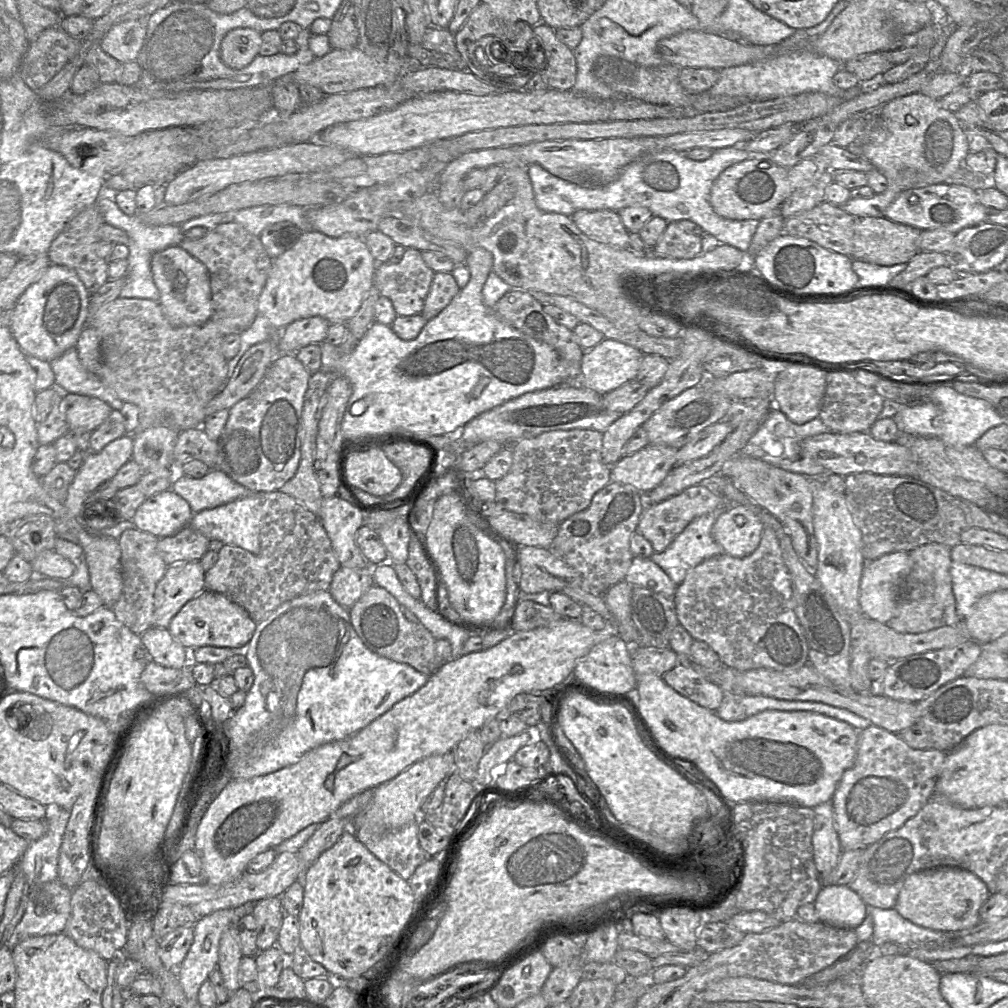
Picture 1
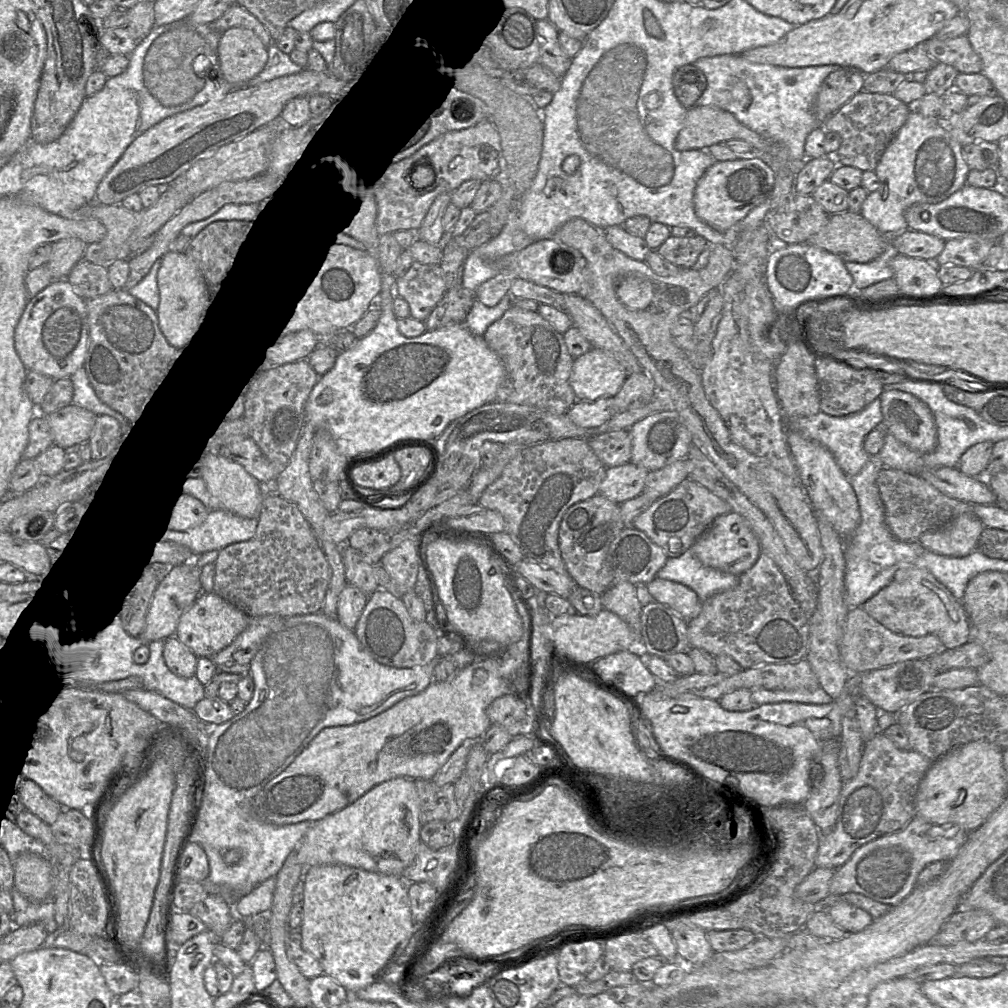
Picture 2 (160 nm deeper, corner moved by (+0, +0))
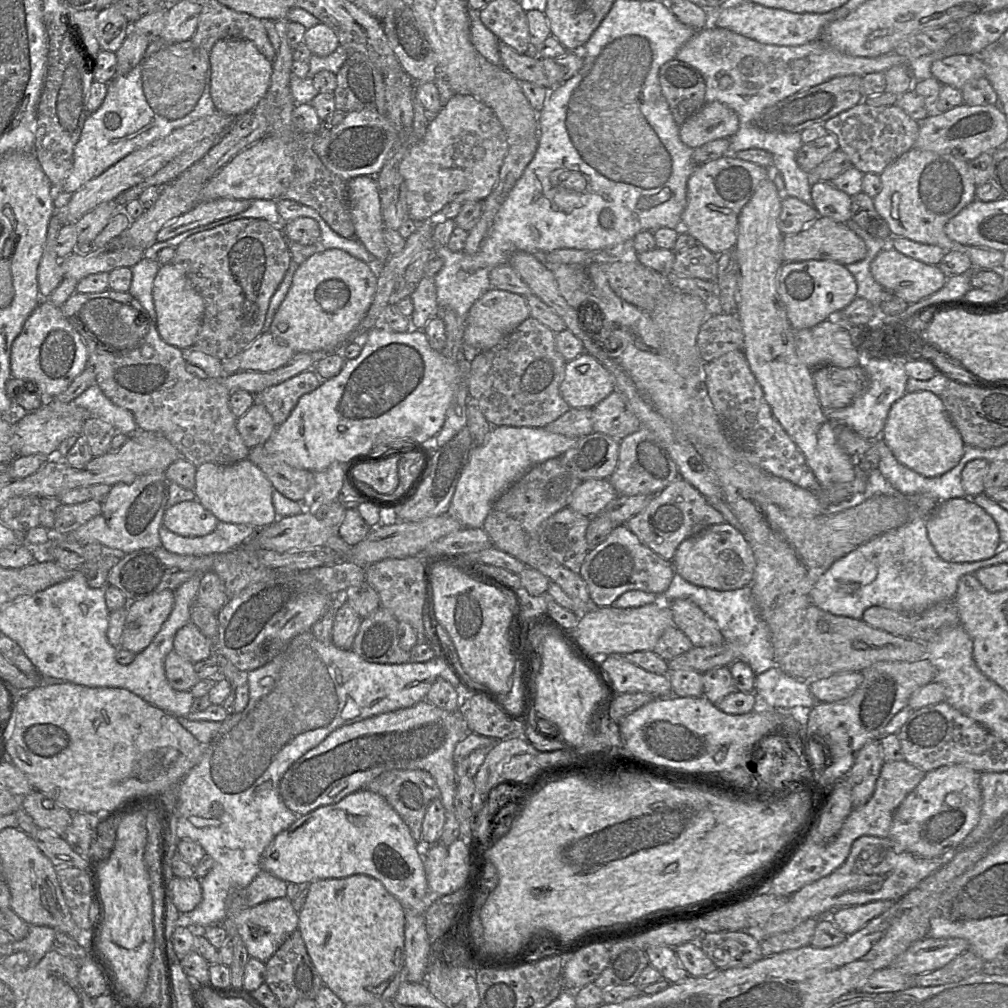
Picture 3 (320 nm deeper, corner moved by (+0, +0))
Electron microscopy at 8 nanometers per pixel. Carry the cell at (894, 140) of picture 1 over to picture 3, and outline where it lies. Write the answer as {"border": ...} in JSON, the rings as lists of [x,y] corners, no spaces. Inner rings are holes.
{"border":[[[913,147],[888,165],[879,176],[882,188],[873,198],[873,203],[878,214],[889,225],[893,237],[903,237],[922,244],[935,245],[945,251],[962,252],[970,258],[972,266],[976,269],[997,270],[1002,266],[1003,252],[988,247],[963,245],[951,240],[945,233],[948,221],[976,199],[977,185],[969,173],[968,161]]]}

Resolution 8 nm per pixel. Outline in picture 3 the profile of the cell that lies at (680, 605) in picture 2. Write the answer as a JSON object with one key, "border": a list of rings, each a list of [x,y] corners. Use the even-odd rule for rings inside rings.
{"border":[[[682,598],[669,602],[674,625],[691,640],[694,647],[719,646],[725,642],[716,621],[693,601]]]}

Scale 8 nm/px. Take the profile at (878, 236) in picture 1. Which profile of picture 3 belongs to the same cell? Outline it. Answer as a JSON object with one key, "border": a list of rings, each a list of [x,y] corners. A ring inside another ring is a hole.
{"border":[[[818,217],[797,234],[784,235],[782,244],[783,263],[805,260],[832,260],[843,265],[863,260],[867,255],[864,240],[845,223],[827,217]]]}

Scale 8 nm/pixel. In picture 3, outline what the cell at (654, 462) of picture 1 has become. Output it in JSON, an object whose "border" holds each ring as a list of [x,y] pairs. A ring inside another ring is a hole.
{"border":[[[590,479],[581,482],[574,490],[568,507],[584,516],[593,517],[618,496],[608,479]]]}

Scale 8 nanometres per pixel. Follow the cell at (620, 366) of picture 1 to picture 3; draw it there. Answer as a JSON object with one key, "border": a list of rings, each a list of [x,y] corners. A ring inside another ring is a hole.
{"border":[[[590,354],[567,361],[559,391],[570,408],[593,408],[615,390],[613,375]]]}

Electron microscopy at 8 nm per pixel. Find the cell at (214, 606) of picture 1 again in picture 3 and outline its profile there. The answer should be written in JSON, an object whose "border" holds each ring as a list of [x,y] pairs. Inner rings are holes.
{"border":[[[192,621],[176,633],[174,651],[193,663],[206,660],[214,654],[213,644]]]}

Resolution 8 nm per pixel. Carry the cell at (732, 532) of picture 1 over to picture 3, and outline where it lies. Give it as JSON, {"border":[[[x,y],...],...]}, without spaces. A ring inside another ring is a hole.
{"border":[[[730,523],[713,525],[684,540],[672,560],[675,572],[689,582],[718,590],[736,590],[750,586],[756,559],[744,535]]]}

